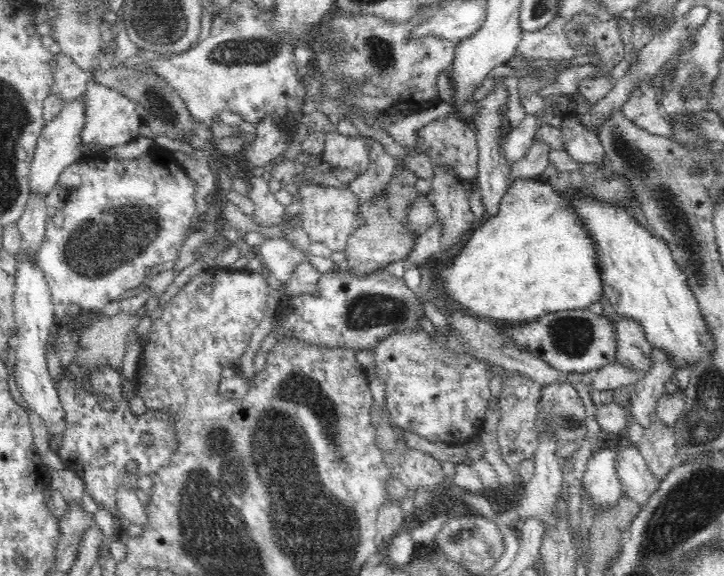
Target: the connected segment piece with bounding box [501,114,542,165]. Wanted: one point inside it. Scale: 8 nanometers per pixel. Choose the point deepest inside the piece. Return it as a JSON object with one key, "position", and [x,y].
{"position":[515,146]}

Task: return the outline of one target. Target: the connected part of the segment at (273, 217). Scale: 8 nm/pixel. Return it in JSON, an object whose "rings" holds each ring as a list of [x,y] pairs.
{"rings":[[[248,174],[250,182],[249,197],[255,204],[253,220],[262,227],[280,225],[285,218],[285,206],[274,197],[270,191],[268,182],[262,177],[254,177]]]}

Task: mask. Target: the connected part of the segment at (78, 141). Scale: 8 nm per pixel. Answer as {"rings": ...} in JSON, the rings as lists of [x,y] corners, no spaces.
{"rings":[[[84,95],[71,102],[64,103],[63,110],[58,117],[46,124],[42,130],[40,139],[37,140],[34,160],[30,168],[29,183],[34,194],[50,194],[52,188],[58,184],[58,178],[62,172],[79,161],[82,153],[82,128],[86,122],[86,99]]]}

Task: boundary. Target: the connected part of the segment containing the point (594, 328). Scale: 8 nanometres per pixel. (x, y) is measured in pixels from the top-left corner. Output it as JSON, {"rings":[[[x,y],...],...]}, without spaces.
{"rings":[[[584,310],[546,313],[526,323],[494,323],[496,330],[518,348],[529,350],[556,370],[566,373],[595,373],[602,366],[615,362],[617,338],[615,322],[603,315]]]}

